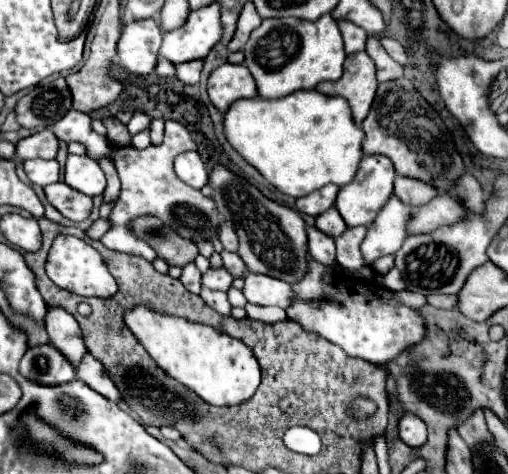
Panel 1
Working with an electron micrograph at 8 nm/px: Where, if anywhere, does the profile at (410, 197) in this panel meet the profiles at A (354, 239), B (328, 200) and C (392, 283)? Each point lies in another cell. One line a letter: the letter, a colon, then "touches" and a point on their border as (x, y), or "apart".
A: apart
B: apart
C: apart

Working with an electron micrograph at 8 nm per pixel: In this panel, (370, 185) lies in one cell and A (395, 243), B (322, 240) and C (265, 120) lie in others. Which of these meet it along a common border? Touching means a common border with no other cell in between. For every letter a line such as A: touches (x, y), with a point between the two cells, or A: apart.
A: touches (380, 210)
B: apart
C: touches (354, 174)

